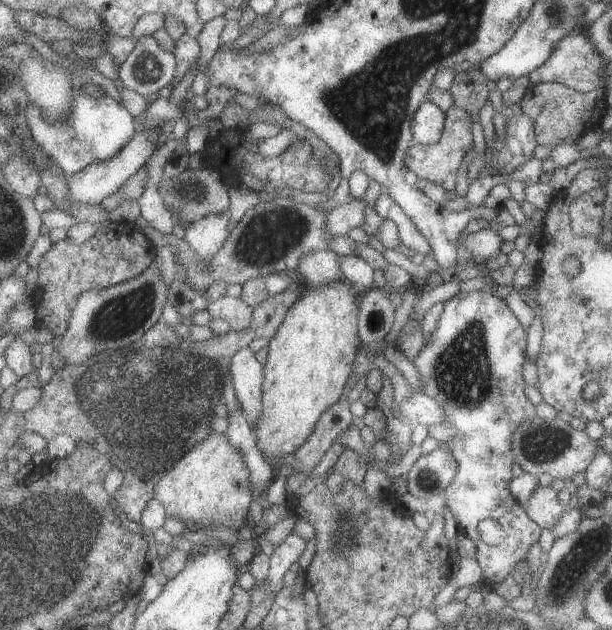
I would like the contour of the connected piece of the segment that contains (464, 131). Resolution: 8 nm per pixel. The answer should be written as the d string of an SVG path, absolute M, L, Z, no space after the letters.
M453 105L448 112L446 130L443 139L435 145L425 145L415 142L407 158L409 166L414 177L426 179L433 183L444 187L447 191L455 191L455 176L457 176L457 168L463 160L463 156L467 154L467 150L473 148L473 132L471 132L471 118L469 114L462 108Z

